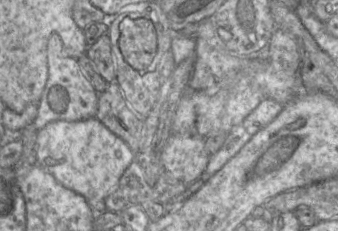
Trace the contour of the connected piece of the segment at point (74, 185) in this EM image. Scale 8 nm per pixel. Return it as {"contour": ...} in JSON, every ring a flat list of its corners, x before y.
{"contour":[[97,117,48,123,38,131,36,152,36,164,52,174,64,187,82,195,95,214,106,211,106,198,117,188,123,173,137,158,127,143]]}

